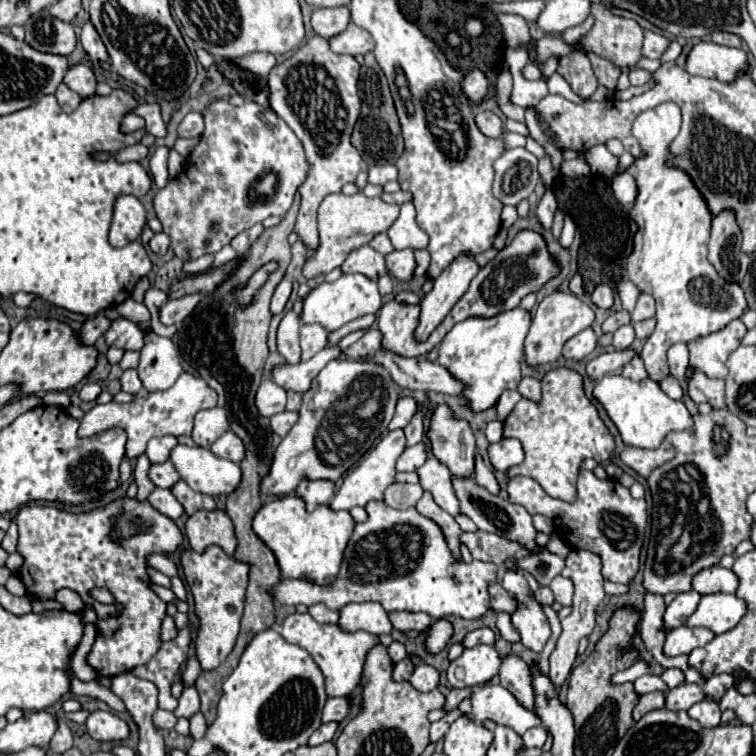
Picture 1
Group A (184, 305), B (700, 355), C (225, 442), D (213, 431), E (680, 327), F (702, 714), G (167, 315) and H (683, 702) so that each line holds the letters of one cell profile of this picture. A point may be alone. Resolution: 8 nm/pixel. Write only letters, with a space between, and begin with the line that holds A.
A G
B
C
D
E
F
H

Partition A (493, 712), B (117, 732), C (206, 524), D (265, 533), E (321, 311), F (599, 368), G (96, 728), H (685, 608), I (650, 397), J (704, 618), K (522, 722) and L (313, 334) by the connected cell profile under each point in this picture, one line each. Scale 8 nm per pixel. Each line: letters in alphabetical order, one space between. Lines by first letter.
A K
B G
C
D
E
F
H
I
J
L

